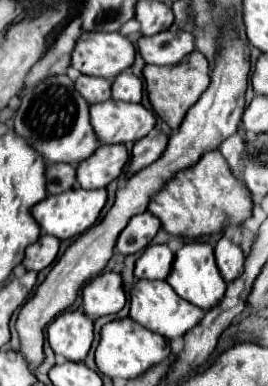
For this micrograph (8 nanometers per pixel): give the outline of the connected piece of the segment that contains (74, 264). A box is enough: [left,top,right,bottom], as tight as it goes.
[16,23,248,369]

